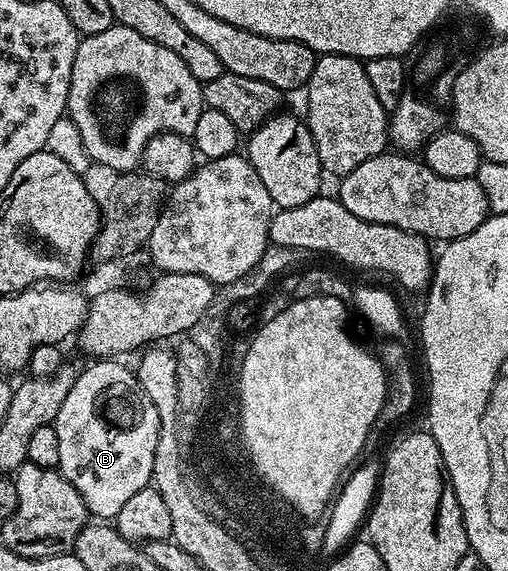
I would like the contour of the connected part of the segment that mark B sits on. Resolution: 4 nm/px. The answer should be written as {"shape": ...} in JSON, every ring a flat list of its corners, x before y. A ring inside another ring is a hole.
{"shape":[[91,361,91,366,75,377,72,392,64,396,53,425,60,439,60,464,56,469,80,492,87,511,98,520,117,519,124,503,151,485,152,456,160,428,156,408,140,388,137,373,120,363]]}

